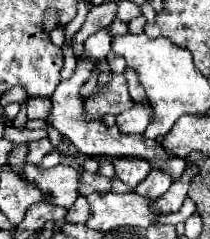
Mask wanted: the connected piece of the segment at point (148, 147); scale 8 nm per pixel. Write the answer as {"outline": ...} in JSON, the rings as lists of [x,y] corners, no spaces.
{"outline":[[[84,57],[84,61],[78,61],[76,65],[76,71],[74,75],[68,79],[68,81],[62,81],[58,87],[56,87],[56,93],[50,97],[52,99],[52,111],[46,119],[46,123],[50,127],[54,127],[56,131],[60,131],[66,139],[72,141],[72,145],[84,153],[84,155],[108,155],[108,157],[138,157],[138,159],[148,159],[150,163],[154,161],[154,167],[166,171],[174,181],[182,177],[184,173],[184,159],[182,157],[172,157],[172,153],[168,155],[166,149],[154,141],[154,139],[144,139],[144,135],[126,135],[126,133],[120,133],[120,129],[116,125],[112,127],[106,127],[102,119],[90,119],[86,117],[84,113],[84,105],[82,105],[82,99],[78,95],[80,87],[90,79],[92,71],[94,71],[94,61],[88,61],[88,57]]]}

